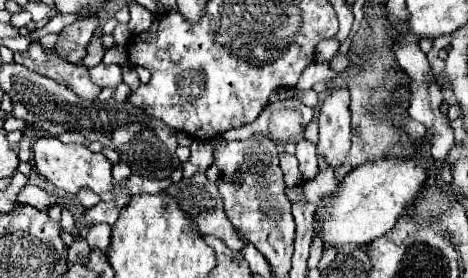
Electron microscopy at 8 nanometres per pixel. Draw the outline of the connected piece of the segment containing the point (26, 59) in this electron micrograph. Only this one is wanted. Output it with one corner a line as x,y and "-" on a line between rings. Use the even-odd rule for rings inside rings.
38,40
32,42
26,52
20,52
20,58
16,54
16,62
64,86
70,86
80,98
94,100
100,92
100,88
90,80
86,66
74,66
70,62
64,62
62,58
58,58
58,54
46,52
46,48

